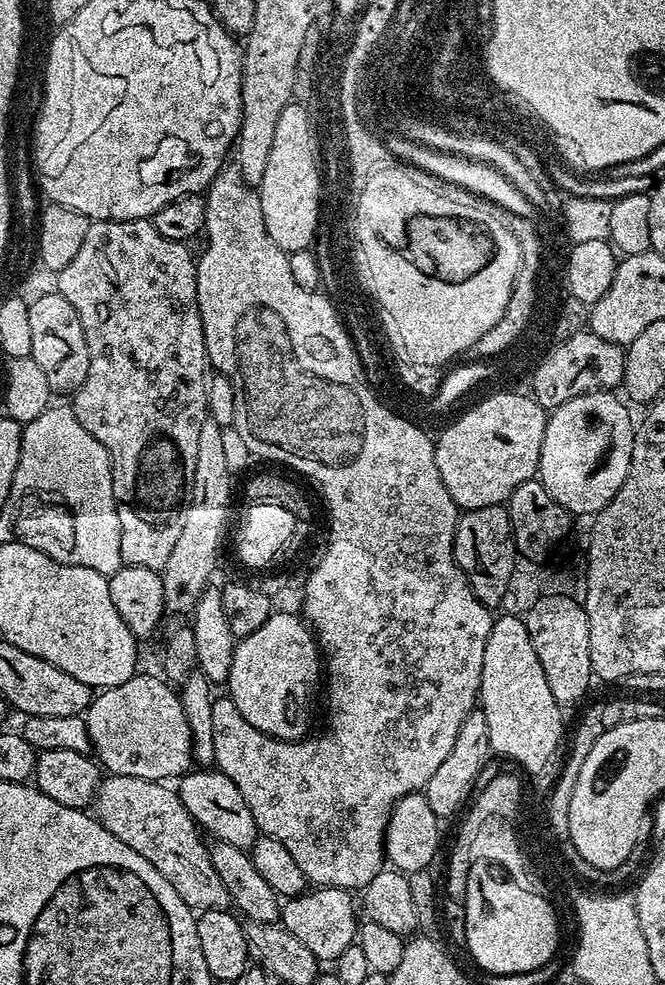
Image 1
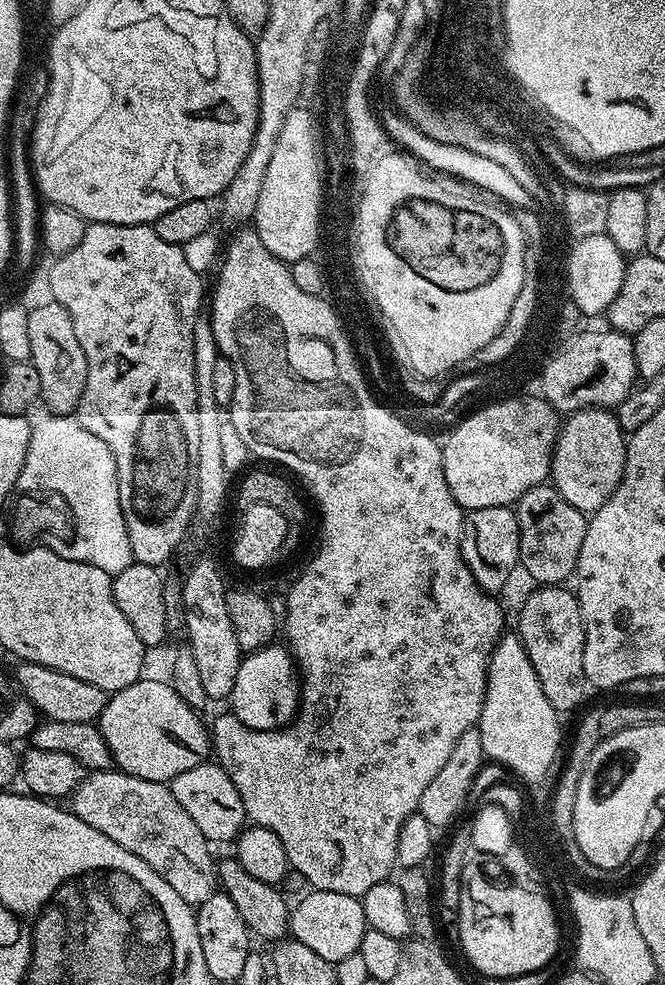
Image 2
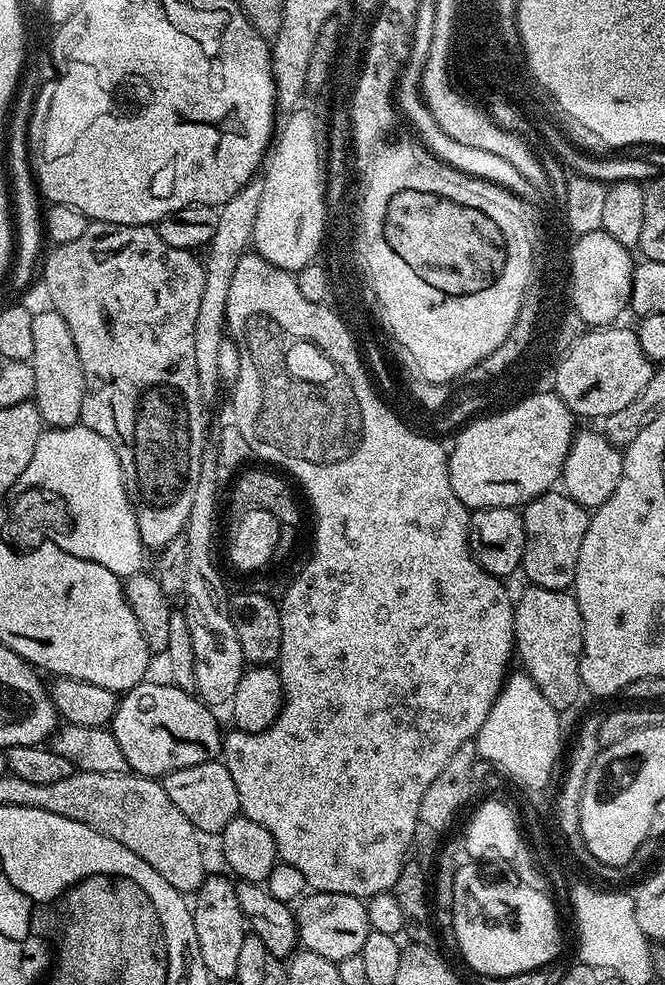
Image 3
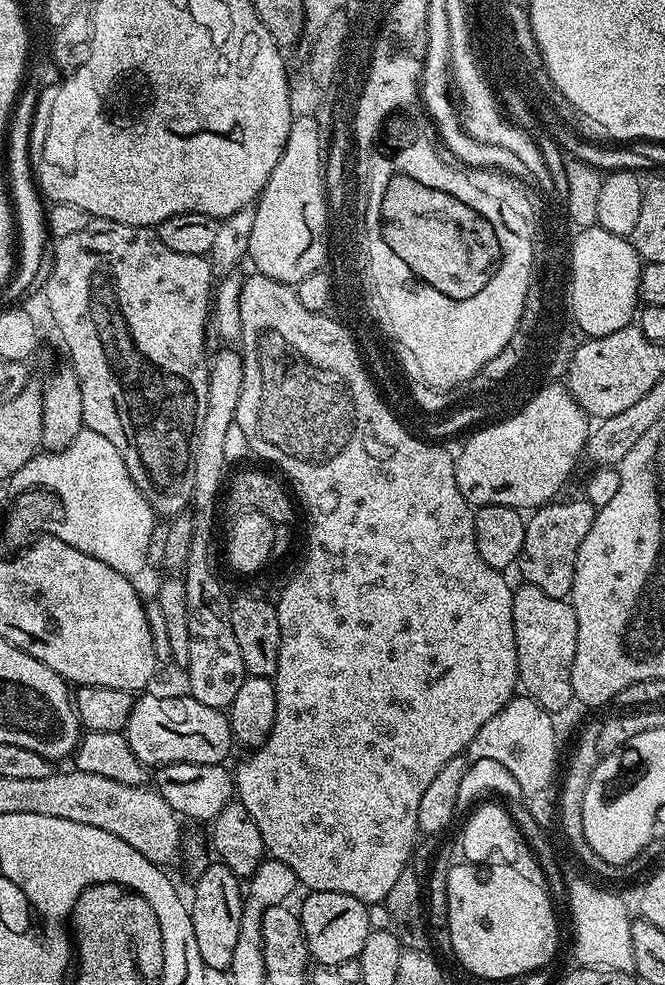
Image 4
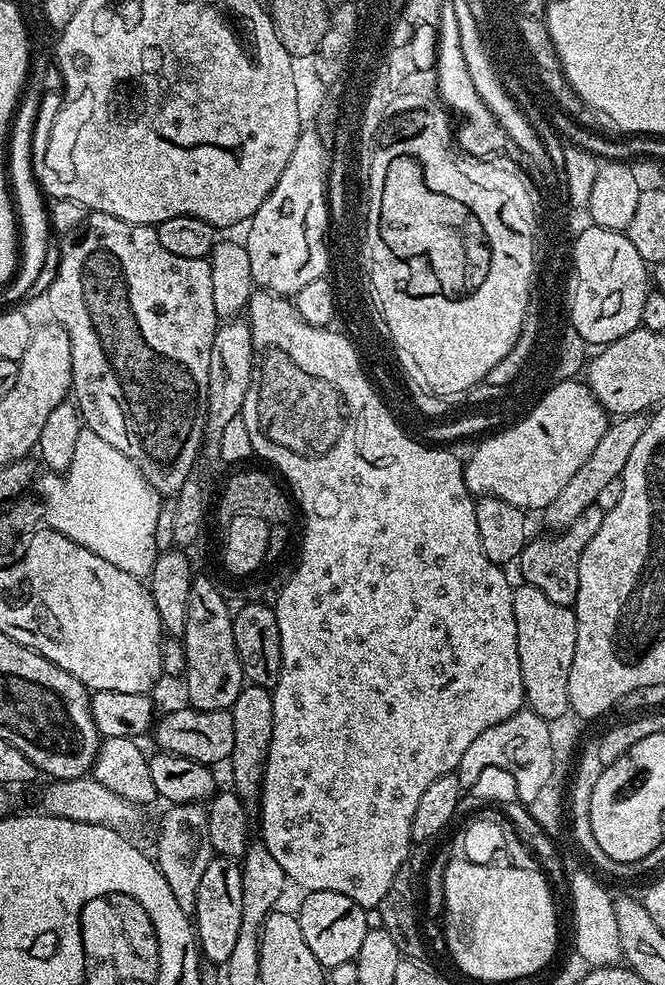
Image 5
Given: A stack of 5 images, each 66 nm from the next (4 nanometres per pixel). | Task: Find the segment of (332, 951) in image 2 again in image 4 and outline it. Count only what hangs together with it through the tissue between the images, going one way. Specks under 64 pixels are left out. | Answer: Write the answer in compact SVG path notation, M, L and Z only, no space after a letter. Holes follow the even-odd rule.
M313 892L298 907L300 925L308 943L309 957L317 965L335 966L347 960L357 959L370 931L368 905L358 898L341 892Z

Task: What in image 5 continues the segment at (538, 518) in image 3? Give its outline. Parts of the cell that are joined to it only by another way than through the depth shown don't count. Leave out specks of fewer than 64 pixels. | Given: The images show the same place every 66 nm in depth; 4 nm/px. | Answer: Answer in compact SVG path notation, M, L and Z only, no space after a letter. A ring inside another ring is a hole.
M592 504L578 518L573 521L570 527L549 535L549 540L529 539L525 544L518 557L520 564L519 579L525 584L533 584L550 602L558 602L558 606L572 608L578 598L578 562L582 550L590 546L590 538L598 534L598 526L602 526L602 518L605 509L600 508L597 504Z

